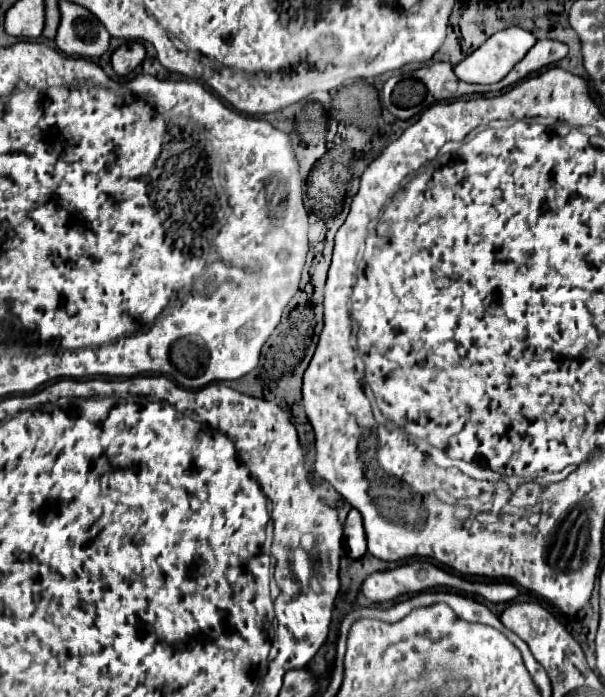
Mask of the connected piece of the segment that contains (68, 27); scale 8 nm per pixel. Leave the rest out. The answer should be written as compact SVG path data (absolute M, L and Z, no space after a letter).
M59 1L59 9L61 25L55 43L65 55L93 59L107 53L111 35L91 11L67 1Z

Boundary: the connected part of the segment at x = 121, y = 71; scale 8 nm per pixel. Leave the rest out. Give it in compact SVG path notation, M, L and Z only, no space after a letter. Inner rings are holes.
M127 43L127 45L121 45L111 55L111 65L119 77L125 77L135 67L139 67L143 59L145 59L145 47L141 43Z

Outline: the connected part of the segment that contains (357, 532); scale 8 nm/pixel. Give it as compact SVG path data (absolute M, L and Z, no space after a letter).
M351 509L345 521L345 545L351 559L361 559L367 553L367 537L363 531L363 519L357 509Z

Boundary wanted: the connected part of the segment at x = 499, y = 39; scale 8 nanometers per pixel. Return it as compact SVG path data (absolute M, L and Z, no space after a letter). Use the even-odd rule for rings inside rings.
M509 27L509 29L497 31L477 51L473 51L467 59L463 59L459 65L455 65L455 73L459 79L463 79L467 83L497 83L513 69L515 63L519 63L527 55L527 51L535 43L537 43L537 39L521 27Z

